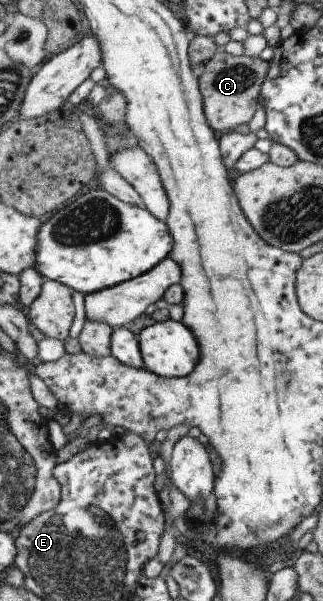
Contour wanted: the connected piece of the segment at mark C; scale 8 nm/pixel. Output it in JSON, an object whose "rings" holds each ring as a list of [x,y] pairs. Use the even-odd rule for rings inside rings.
{"rings":[[[223,50],[215,54],[215,58],[205,66],[203,74],[199,77],[207,122],[215,132],[230,133],[237,130],[241,124],[252,125],[251,120],[257,112],[257,103],[267,74],[269,61],[260,57],[245,54],[233,56]]]}

